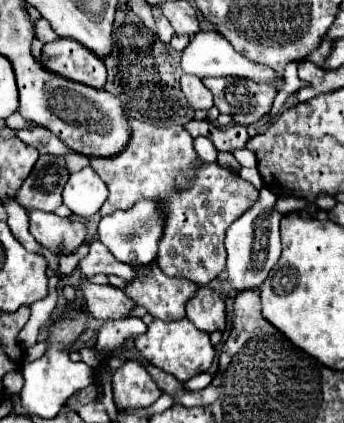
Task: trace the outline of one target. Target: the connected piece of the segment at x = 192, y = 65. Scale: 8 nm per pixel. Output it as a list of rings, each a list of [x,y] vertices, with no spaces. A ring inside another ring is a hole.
[[[199,31],[193,35],[193,39],[189,41],[189,45],[183,51],[181,69],[185,73],[197,75],[197,77],[235,77],[237,75],[237,77],[257,79],[261,83],[273,83],[273,87],[277,87],[277,89],[283,87],[283,79],[277,79],[277,75],[273,75],[273,71],[259,67],[257,63],[249,63],[249,59],[245,59],[237,51],[233,51],[231,43],[227,43],[227,39],[221,37],[217,31]]]

